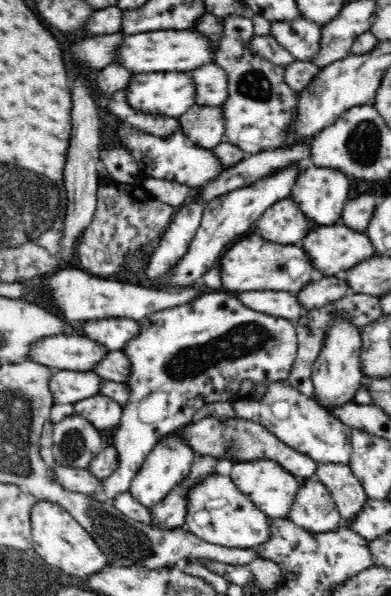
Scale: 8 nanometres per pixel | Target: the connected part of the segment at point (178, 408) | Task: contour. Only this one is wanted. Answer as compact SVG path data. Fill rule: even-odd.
M223 292L199 294L189 303L152 313L137 321L137 325L139 330L135 337L131 337L121 349L129 361L129 377L125 381L129 397L112 439L117 450L117 469L101 480L99 491L87 495L91 500L99 502L113 500L120 493L127 492L159 439L171 431L177 433L189 424L203 405L231 399L243 380L261 384L288 379L297 354L296 328L289 320L259 313Z

